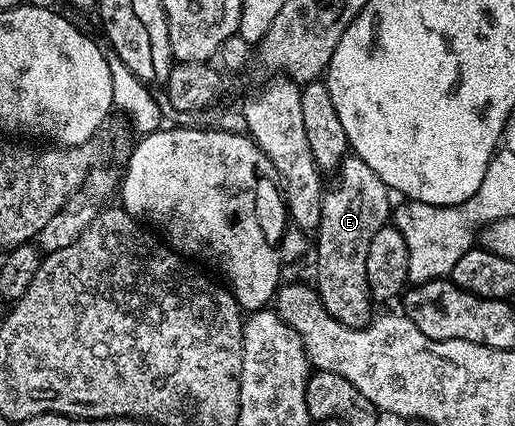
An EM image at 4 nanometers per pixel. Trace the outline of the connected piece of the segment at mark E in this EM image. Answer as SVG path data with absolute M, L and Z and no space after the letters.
M356 155L346 156L333 179L334 189L326 188L321 198L321 222L315 230L315 288L323 307L335 320L359 328L368 324L375 313L375 302L367 287L367 247L375 231L390 220L391 191L367 167L365 159Z

